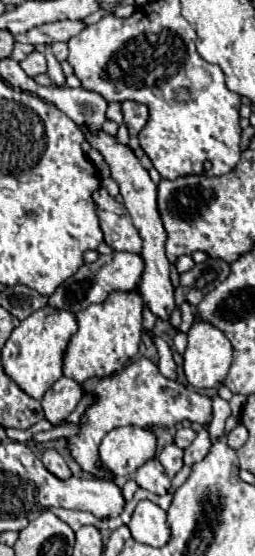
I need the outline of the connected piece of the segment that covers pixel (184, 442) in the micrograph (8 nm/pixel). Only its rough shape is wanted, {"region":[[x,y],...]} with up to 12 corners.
{"region":[[190,427],[176,431],[174,442],[178,448],[186,448],[196,438]]}

